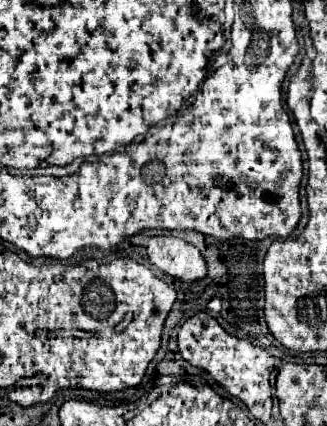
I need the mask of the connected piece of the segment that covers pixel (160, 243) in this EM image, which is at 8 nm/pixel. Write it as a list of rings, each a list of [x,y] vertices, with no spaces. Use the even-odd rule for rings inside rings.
[[[151,237],[147,243],[149,263],[161,269],[165,275],[193,283],[207,275],[203,255],[187,241],[177,237]]]

